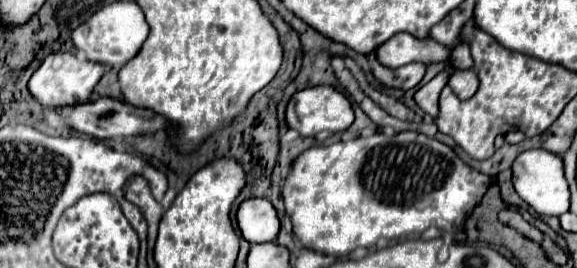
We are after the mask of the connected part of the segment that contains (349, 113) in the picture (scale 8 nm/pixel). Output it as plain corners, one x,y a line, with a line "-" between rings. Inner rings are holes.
318,85
318,87
308,87
290,99
286,107
286,121
292,129
298,129
302,137
316,137
320,131
338,133
348,129
354,123
354,111
348,97
342,91
330,85

